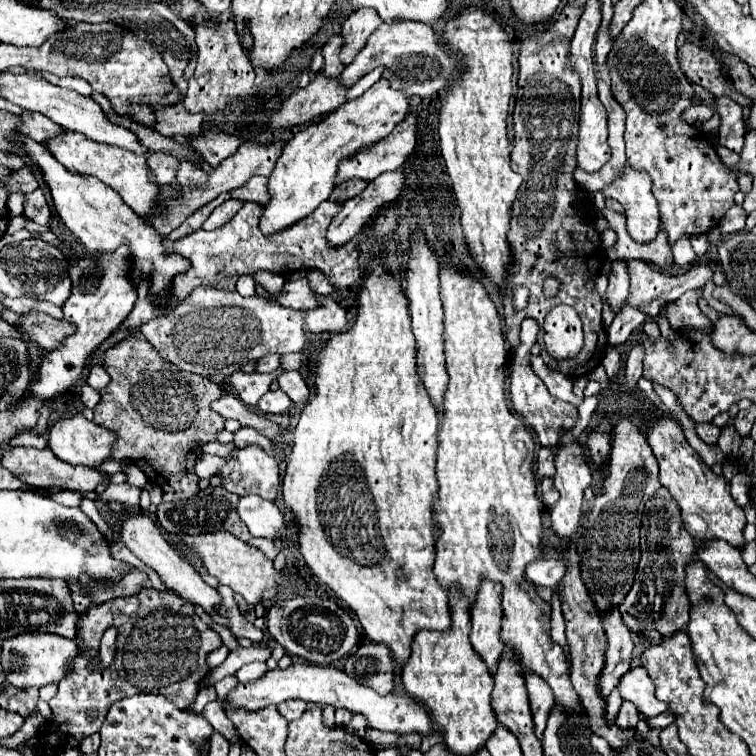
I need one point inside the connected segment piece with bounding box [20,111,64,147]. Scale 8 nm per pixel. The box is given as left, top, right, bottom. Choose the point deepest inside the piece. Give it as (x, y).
(39, 127)

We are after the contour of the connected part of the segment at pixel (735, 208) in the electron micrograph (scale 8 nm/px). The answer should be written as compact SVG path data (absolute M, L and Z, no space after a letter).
M732 205L732 209L726 211L726 215L720 221L720 229L722 233L736 233L744 229L744 221L746 221L746 211L742 205Z

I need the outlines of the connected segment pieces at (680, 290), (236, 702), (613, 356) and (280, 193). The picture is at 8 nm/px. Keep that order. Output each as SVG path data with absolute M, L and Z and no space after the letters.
M630 261L630 275L630 295L624 305L638 307L642 313L652 317L656 317L668 301L678 299L690 289L704 287L706 281L712 279L712 271L706 267L694 267L674 277L654 271L646 261Z
M294 661L288 669L268 671L258 681L240 683L234 691L230 691L230 695L224 701L224 707L234 705L234 707L246 707L254 711L254 709L262 709L268 705L278 705L286 699L304 699L316 705L334 705L336 709L346 707L352 713L364 713L368 719L368 725L380 731L396 731L400 735L408 735L412 731L418 731L418 733L432 731L426 709L414 699L410 699L408 695L388 693L386 697L382 697L374 689L364 687L352 677L348 677L342 669L336 669L330 665L310 665L304 661Z
M610 345L606 347L606 353L604 353L604 361L602 361L604 369L606 369L606 375L608 377L614 377L618 373L618 367L620 367L620 355L616 349L612 349Z
M386 79L374 83L364 95L346 101L330 111L320 123L302 127L284 147L270 175L270 201L264 207L260 229L264 235L276 233L310 215L334 189L338 165L342 159L382 141L398 127L410 111L410 99L402 89L392 89Z

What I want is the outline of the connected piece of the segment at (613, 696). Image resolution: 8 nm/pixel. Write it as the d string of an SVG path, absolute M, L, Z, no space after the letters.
M612 691L608 697L608 707L607 707L607 721L611 723L615 720L618 711L620 710L622 704L622 697L618 692Z

